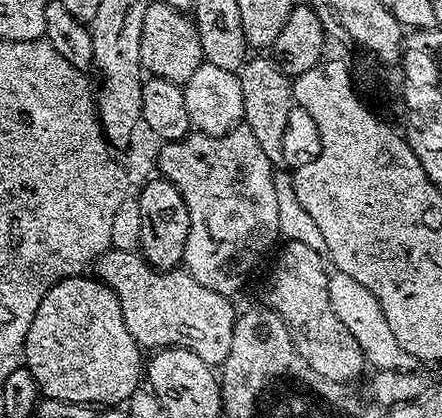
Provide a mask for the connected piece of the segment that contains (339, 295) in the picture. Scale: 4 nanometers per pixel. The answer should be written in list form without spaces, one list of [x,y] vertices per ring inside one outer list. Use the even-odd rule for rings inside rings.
[[[334,267],[329,268],[328,294],[330,295],[330,307],[334,307],[334,315],[338,315],[338,319],[346,323],[350,335],[358,339],[358,347],[362,347],[364,360],[369,366],[376,369],[406,369],[409,371],[417,368],[416,357],[410,355],[410,351],[406,351],[402,343],[398,343],[398,339],[394,339],[394,331],[390,331],[390,323],[386,323],[386,315],[382,315],[382,307],[378,299],[374,299],[374,295],[370,295],[370,291],[366,291],[366,287],[358,283],[358,279],[350,279],[350,275]]]

